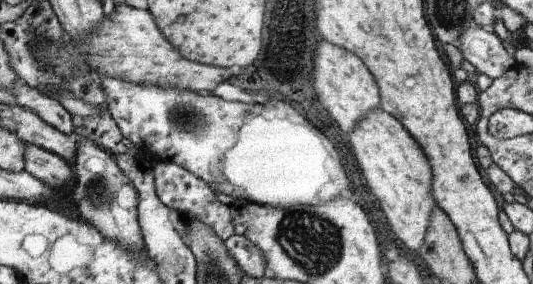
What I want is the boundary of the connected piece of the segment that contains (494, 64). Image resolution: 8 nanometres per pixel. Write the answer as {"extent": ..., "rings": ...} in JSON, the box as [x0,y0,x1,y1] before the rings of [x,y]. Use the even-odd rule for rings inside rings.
{"extent":[454,27,517,79],"rings":[[[484,27],[466,30],[454,45],[462,51],[464,59],[476,68],[478,74],[485,74],[492,79],[502,77],[517,64],[495,32],[486,31]]]}

